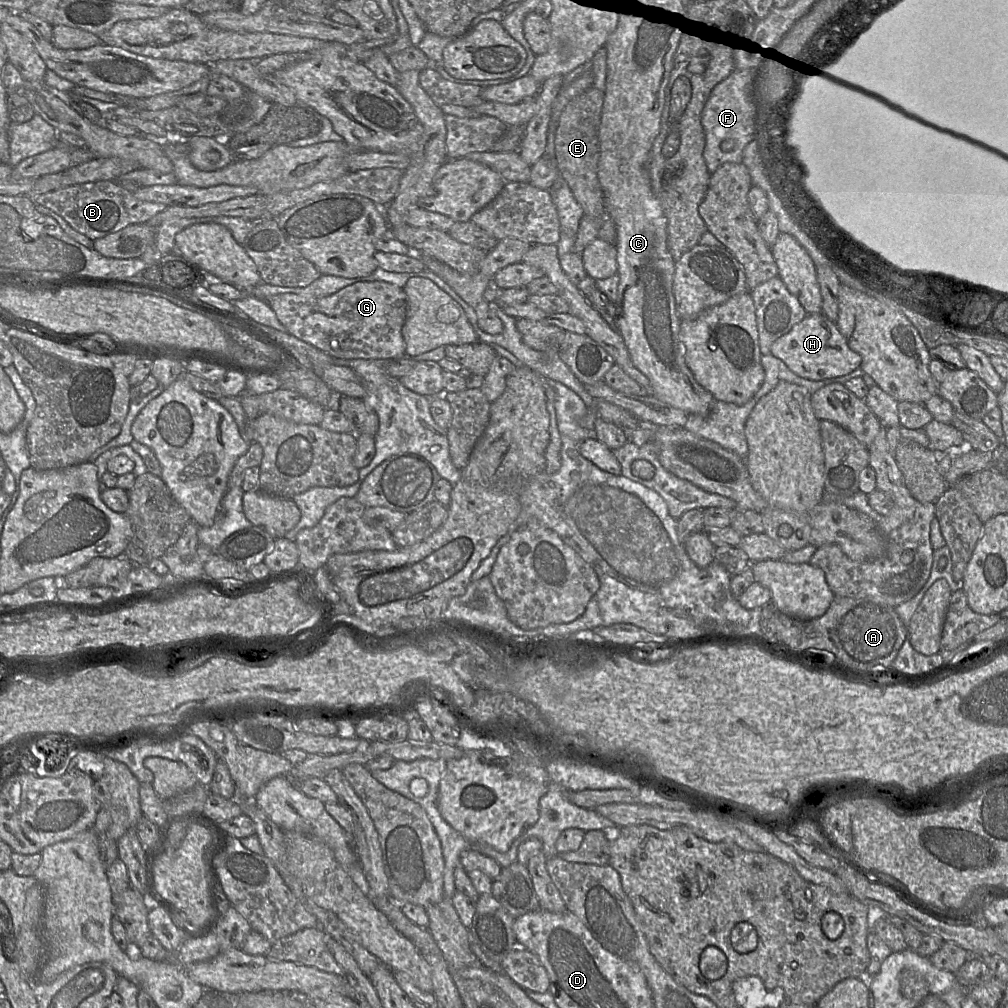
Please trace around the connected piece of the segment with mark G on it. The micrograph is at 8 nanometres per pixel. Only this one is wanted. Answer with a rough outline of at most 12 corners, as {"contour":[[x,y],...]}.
{"contour":[[384,281],[265,301],[333,358],[400,359],[407,295]]}

